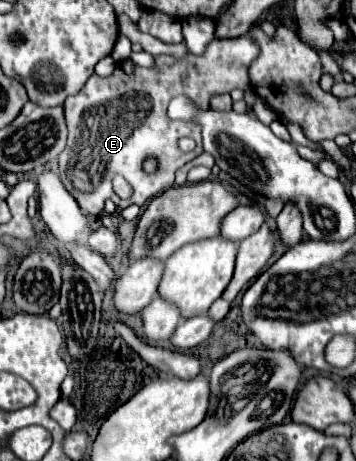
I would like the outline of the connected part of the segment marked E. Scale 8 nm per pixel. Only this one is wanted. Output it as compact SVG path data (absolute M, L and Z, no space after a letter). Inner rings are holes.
M238 36L230 40L220 40L214 38L210 46L206 46L206 54L194 56L186 54L184 58L174 58L174 56L154 56L154 64L150 68L136 66L130 60L122 60L116 70L102 78L98 74L92 74L88 82L84 84L84 90L78 94L66 98L64 102L64 116L66 116L66 126L68 126L68 142L62 154L58 156L58 174L66 190L76 198L78 206L82 208L84 214L88 216L98 216L104 210L106 200L112 200L118 208L126 208L130 204L144 206L150 198L162 194L164 190L174 186L174 172L202 154L202 138L198 130L198 122L182 122L182 120L170 120L166 114L168 102L174 96L188 96L196 106L210 106L210 98L214 94L224 94L232 92L234 88L248 90L250 88L250 78L248 78L248 66L250 62L258 56L258 46L252 42L250 36ZM190 136L196 142L196 148L192 152L182 152L178 148L178 140ZM152 156L158 162L158 170L154 174L146 174L142 170L142 162ZM116 174L122 174L132 186L134 186L134 198L122 200L116 196L112 188L112 178Z

